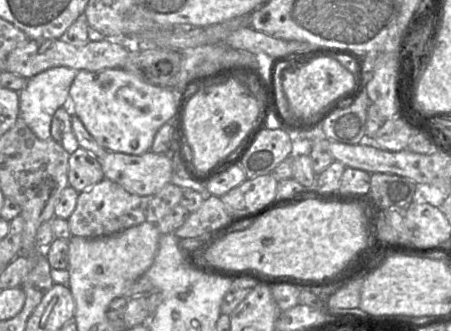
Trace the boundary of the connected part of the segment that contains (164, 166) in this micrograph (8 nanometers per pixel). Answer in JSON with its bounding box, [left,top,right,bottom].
[98,150,172,194]

